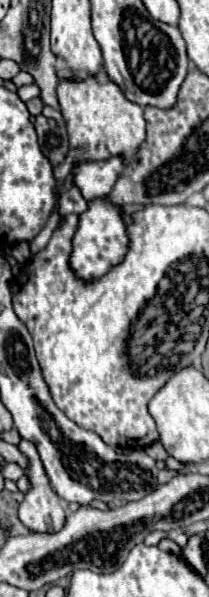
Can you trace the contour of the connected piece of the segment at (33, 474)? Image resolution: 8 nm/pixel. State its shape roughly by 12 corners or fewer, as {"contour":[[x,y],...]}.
{"contour":[[20,440],[30,490],[20,520],[34,532],[56,532],[66,520],[36,446]]}

